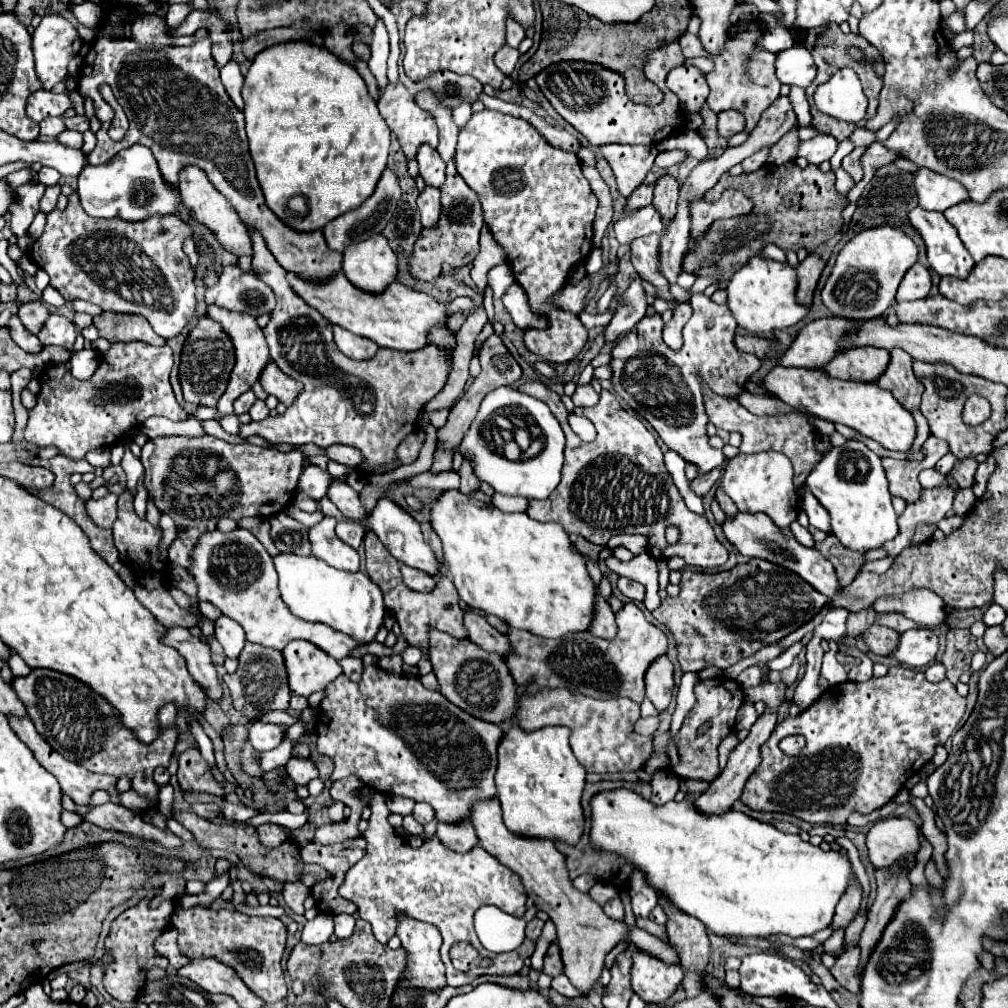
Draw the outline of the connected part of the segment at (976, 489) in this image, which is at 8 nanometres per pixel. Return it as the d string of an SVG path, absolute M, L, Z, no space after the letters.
M989 455L983 463L979 463L977 473L975 473L975 485L973 485L973 493L975 493L977 497L981 497L981 495L987 491L987 481L989 481L989 477L993 475L995 467L997 467L997 463L995 463L993 455Z

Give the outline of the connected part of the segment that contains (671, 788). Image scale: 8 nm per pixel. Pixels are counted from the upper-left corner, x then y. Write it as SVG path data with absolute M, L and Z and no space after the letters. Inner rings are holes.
M659 771L651 777L651 801L667 803L679 791L679 779L667 771Z

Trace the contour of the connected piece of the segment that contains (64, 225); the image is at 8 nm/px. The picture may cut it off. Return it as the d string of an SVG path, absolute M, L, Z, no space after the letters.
M71 195L65 211L47 213L45 231L27 255L49 273L51 285L67 301L79 297L101 309L139 313L149 319L157 335L171 339L195 317L193 269L183 251L183 241L191 235L193 227L175 215L137 223L93 219L83 211L79 197Z

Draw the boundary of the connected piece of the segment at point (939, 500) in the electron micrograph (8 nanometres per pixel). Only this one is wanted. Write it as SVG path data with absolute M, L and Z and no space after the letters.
M951 487L925 489L923 499L919 499L919 503L915 503L915 505L909 505L903 511L903 515L899 517L897 537L881 545L881 549L887 551L887 557L895 557L905 547L911 547L915 531L921 523L937 525L945 517L945 513L951 509L953 495L955 495L955 491Z

